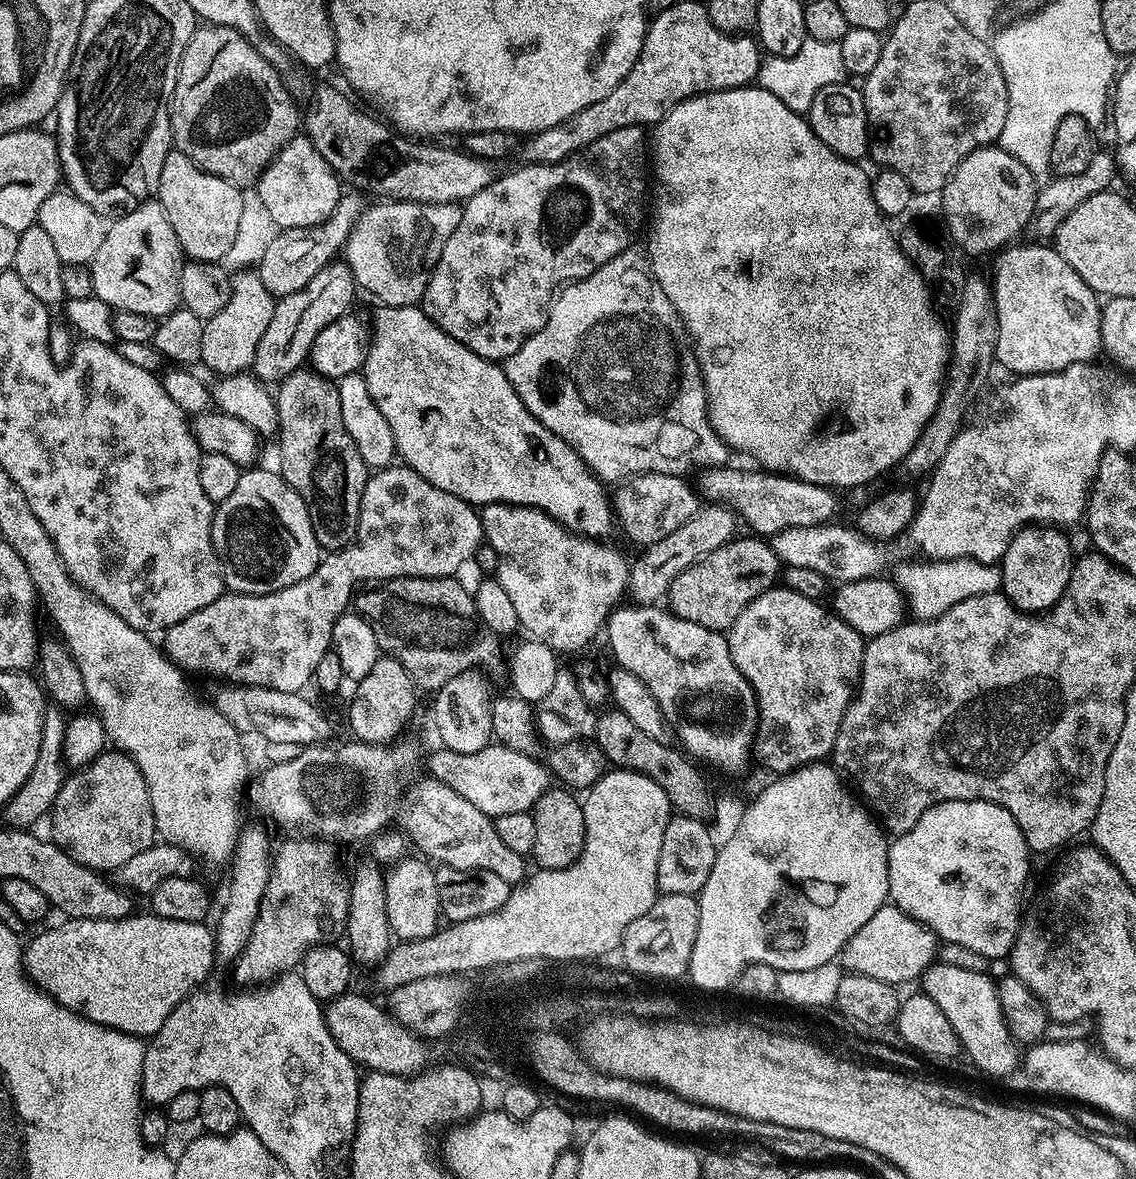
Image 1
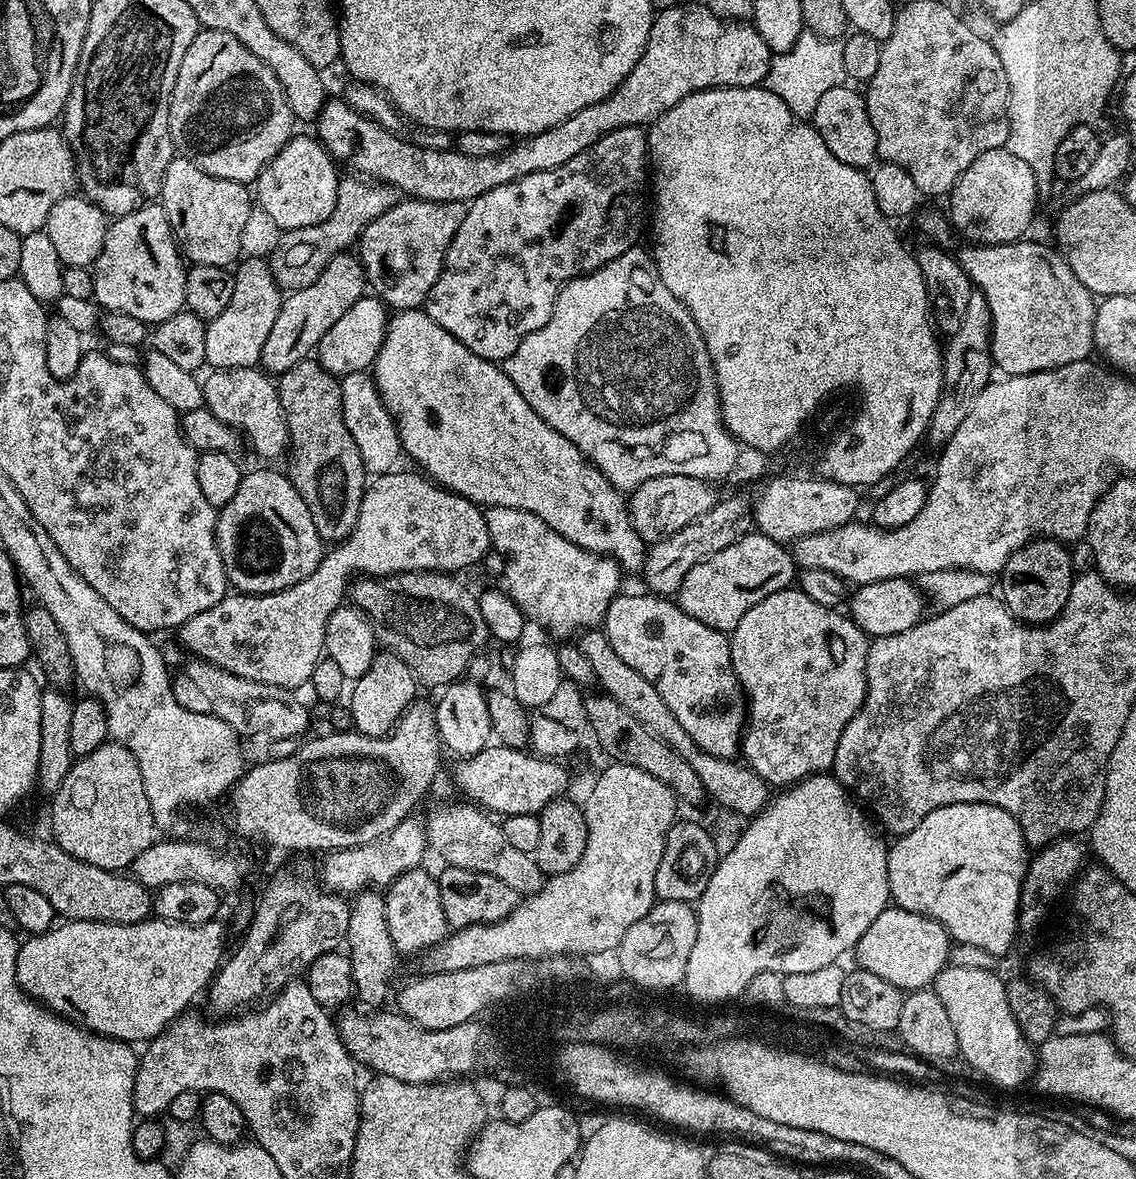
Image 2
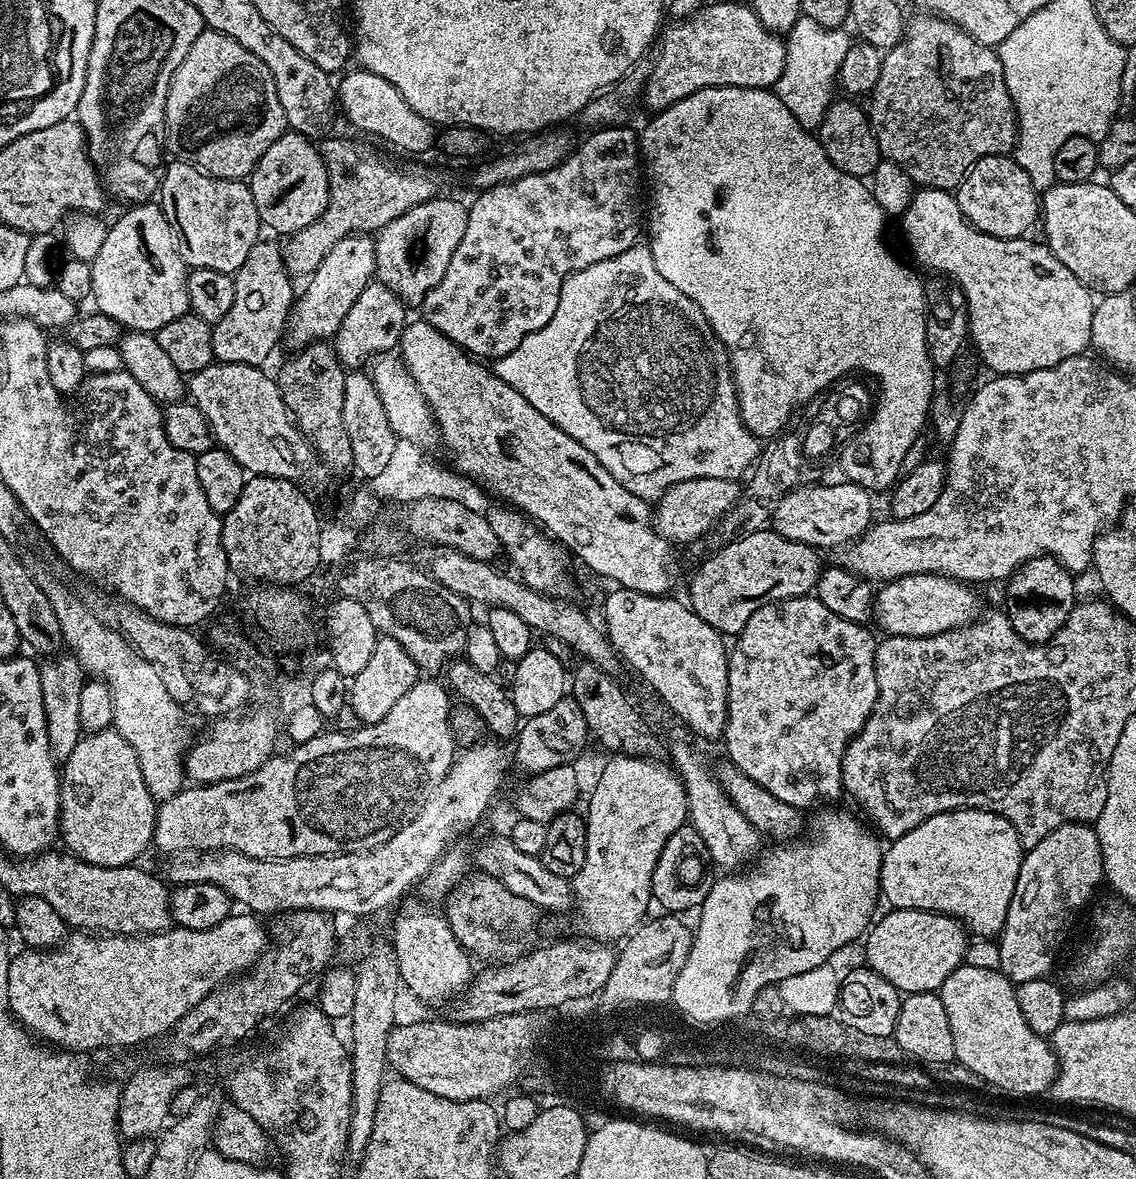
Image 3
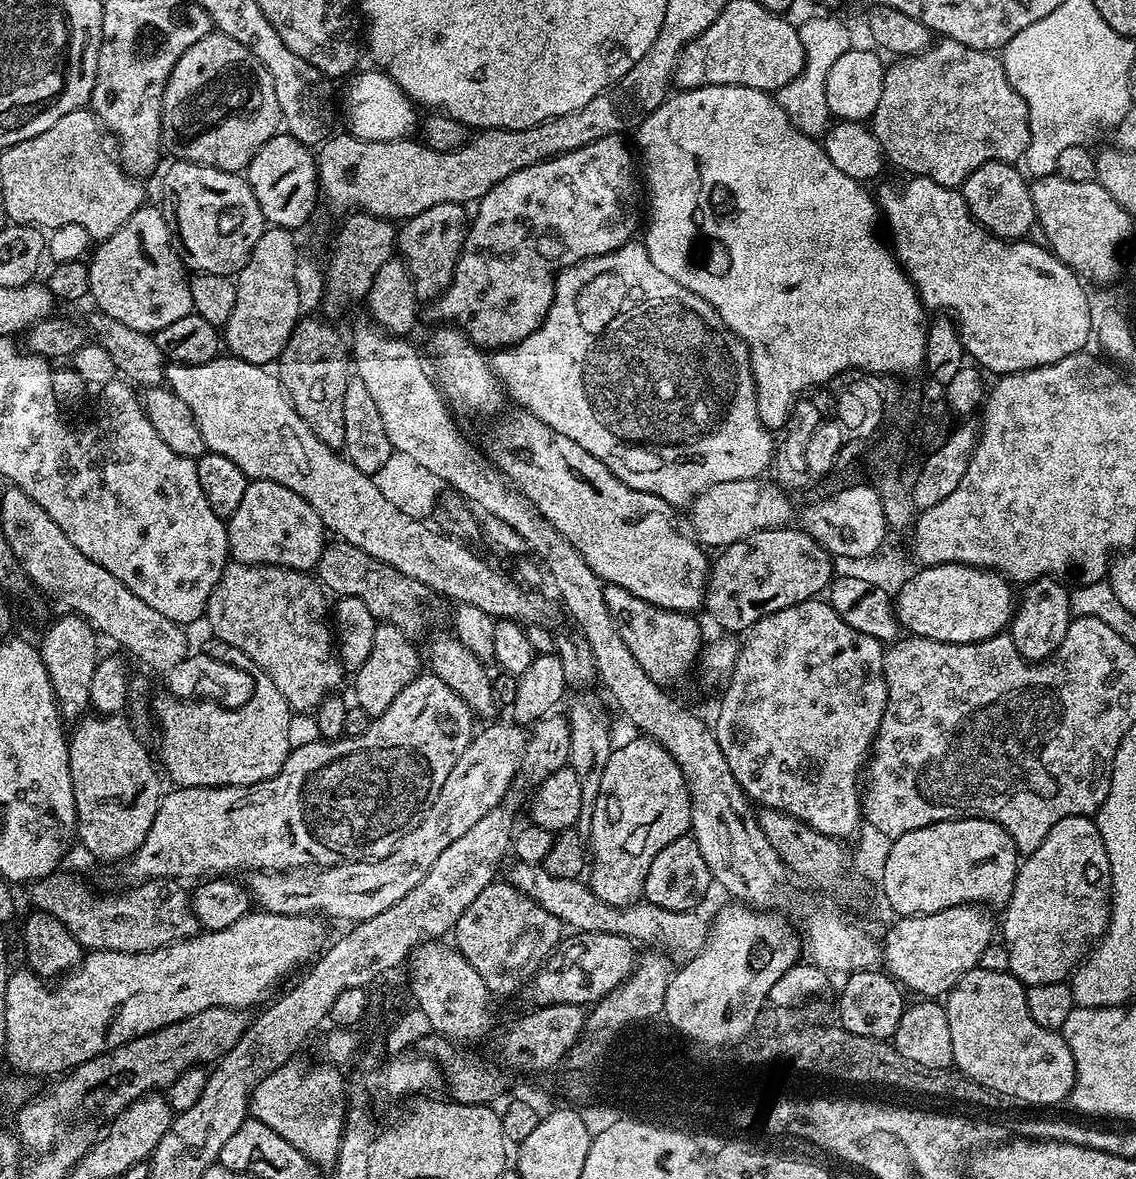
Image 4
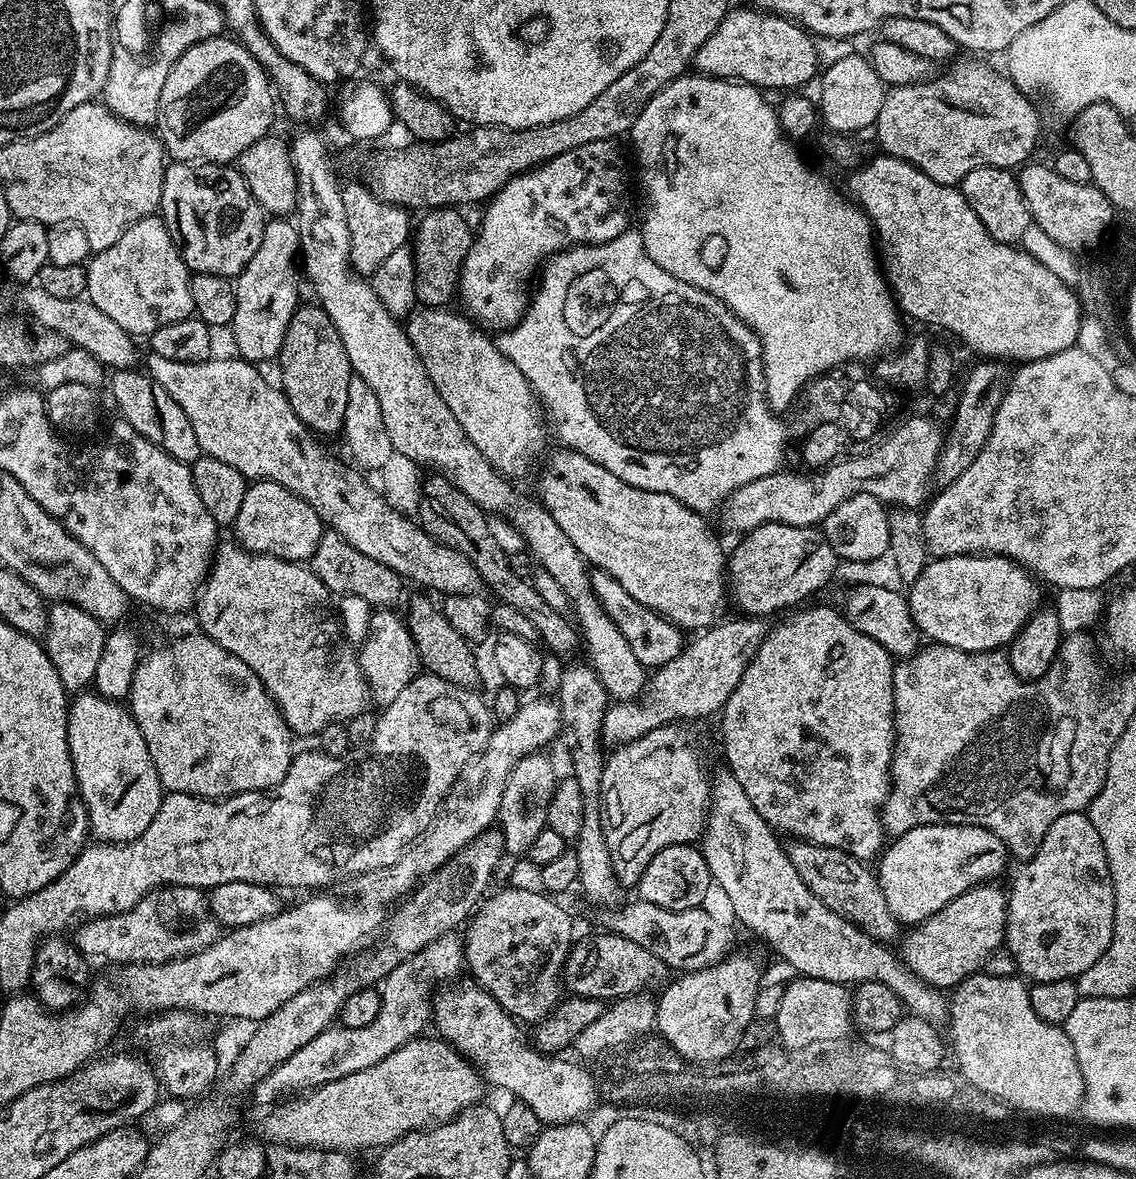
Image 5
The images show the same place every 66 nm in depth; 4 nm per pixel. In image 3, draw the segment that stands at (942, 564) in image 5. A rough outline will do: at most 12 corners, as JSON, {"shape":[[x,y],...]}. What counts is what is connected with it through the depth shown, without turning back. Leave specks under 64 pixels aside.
{"shape":[[914,574],[874,596],[889,636],[933,636],[981,615],[963,580]]}

